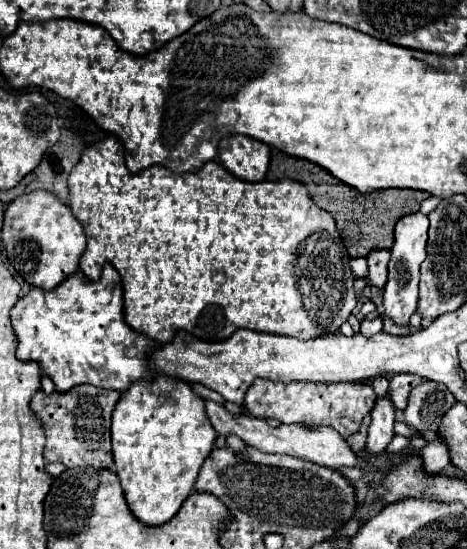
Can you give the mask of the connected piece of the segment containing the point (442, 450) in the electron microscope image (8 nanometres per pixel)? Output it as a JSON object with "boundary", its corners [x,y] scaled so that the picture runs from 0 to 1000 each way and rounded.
{"boundary":[[[944,800],[919,803],[901,818],[901,832],[914,862],[940,862],[953,854],[953,847],[961,847],[961,818]]]}

